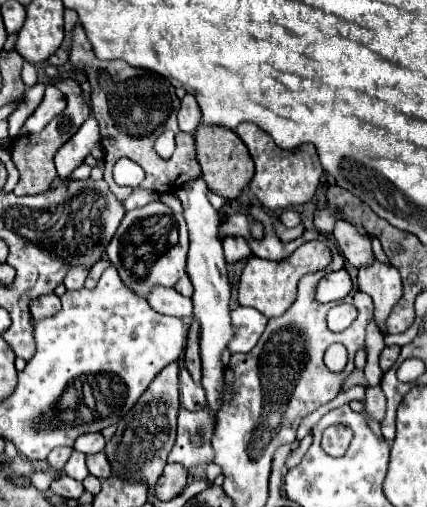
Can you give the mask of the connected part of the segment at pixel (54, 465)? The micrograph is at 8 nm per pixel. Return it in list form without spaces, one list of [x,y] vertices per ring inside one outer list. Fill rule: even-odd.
[[[58,447],[58,449],[54,449],[54,451],[46,457],[50,469],[54,469],[54,471],[62,471],[62,469],[64,469],[64,463],[66,463],[68,457],[70,457],[70,453],[72,453],[70,447]]]

